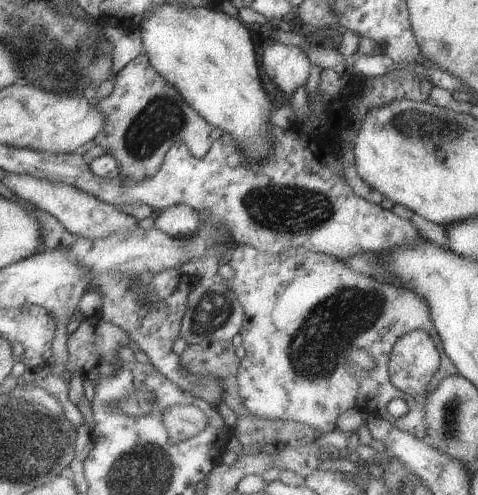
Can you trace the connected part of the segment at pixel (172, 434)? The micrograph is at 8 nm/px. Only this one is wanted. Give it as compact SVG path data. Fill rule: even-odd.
M194 405L168 407L163 410L162 418L172 443L192 438L207 425L207 416Z

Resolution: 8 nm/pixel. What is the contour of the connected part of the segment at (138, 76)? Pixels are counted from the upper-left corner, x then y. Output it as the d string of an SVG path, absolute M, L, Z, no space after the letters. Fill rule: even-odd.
M146 53L133 58L121 71L116 72L117 78L112 93L95 103L105 117L105 127L95 136L92 145L103 148L106 154L112 155L120 165L119 177L139 181L155 175L164 162L168 149L178 141L184 141L191 153L201 159L206 156L212 143L222 136L223 130L204 120L195 108L192 108L182 95L150 64Z

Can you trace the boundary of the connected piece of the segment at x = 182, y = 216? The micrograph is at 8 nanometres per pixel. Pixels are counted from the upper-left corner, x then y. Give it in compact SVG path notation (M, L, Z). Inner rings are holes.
M182 203L159 211L154 228L166 231L173 237L189 237L200 224L199 211Z

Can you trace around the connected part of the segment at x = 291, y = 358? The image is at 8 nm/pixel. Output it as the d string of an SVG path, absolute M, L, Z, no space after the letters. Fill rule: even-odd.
M235 244L226 260L235 270L235 278L224 280L223 283L235 292L245 314L238 337L245 348L245 357L240 360L237 383L239 395L250 414L257 418L298 421L323 435L335 430L336 418L350 408L381 417L386 414L389 402L394 398L402 398L407 402L409 411L398 418L388 414L388 422L401 431L408 431L426 440L427 395L409 395L391 383L390 351L401 336L414 329L422 329L430 335L441 356L441 365L433 384L439 385L447 376L458 375L459 372L443 349L443 342L432 322L431 308L419 294L374 276L352 272L338 257L302 247L274 254L264 250L260 252L250 245ZM357 348L366 349L377 362L364 377L350 374L347 369L347 356L352 349Z

